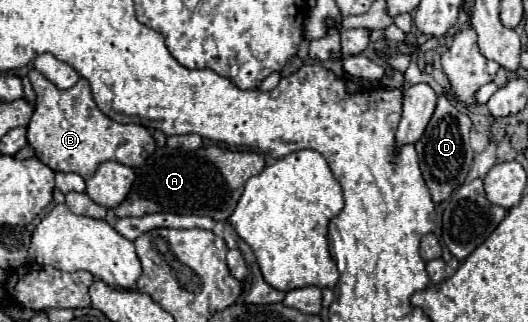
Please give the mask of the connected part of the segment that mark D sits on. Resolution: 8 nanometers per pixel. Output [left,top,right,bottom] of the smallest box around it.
[415,96,473,204]

